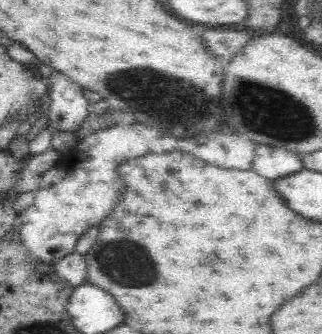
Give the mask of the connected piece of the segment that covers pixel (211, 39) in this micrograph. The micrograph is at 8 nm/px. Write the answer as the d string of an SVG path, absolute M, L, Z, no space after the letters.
M204 29L202 41L206 50L220 57L224 63L228 63L236 52L239 52L250 40L252 35L240 33L240 31L220 31L220 29Z

